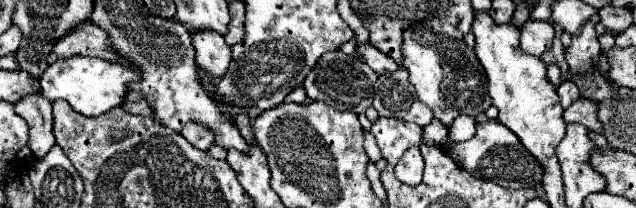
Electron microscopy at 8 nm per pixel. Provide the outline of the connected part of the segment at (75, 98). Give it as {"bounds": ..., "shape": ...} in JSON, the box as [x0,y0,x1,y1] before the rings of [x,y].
{"bounds":[41,56,139,116],"shape":[[[73,56],[73,58],[61,58],[55,64],[51,64],[43,76],[41,76],[41,94],[47,100],[67,100],[69,106],[83,114],[83,116],[101,116],[117,106],[123,104],[129,82],[137,82],[139,72],[123,66],[123,64],[111,64],[101,58],[87,58],[87,56]]]}

